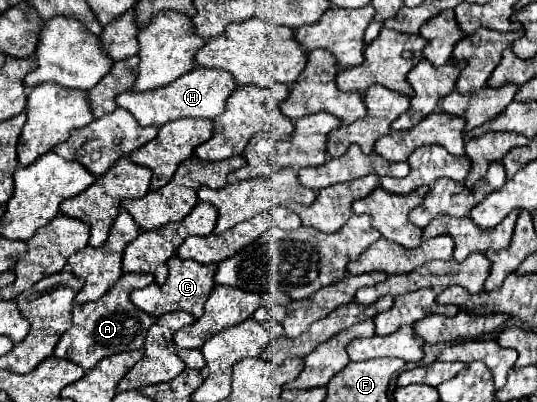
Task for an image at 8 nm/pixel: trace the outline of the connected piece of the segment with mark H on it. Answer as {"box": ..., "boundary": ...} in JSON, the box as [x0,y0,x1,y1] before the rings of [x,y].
{"box":[117,68,237,126],"boundary":[[[193,68],[185,76],[177,78],[175,82],[155,88],[149,92],[123,92],[117,96],[117,106],[125,108],[135,116],[135,120],[141,126],[163,126],[167,122],[179,120],[179,118],[215,118],[225,110],[225,100],[231,96],[231,92],[237,88],[233,76],[225,70],[207,70],[207,68]]]}

